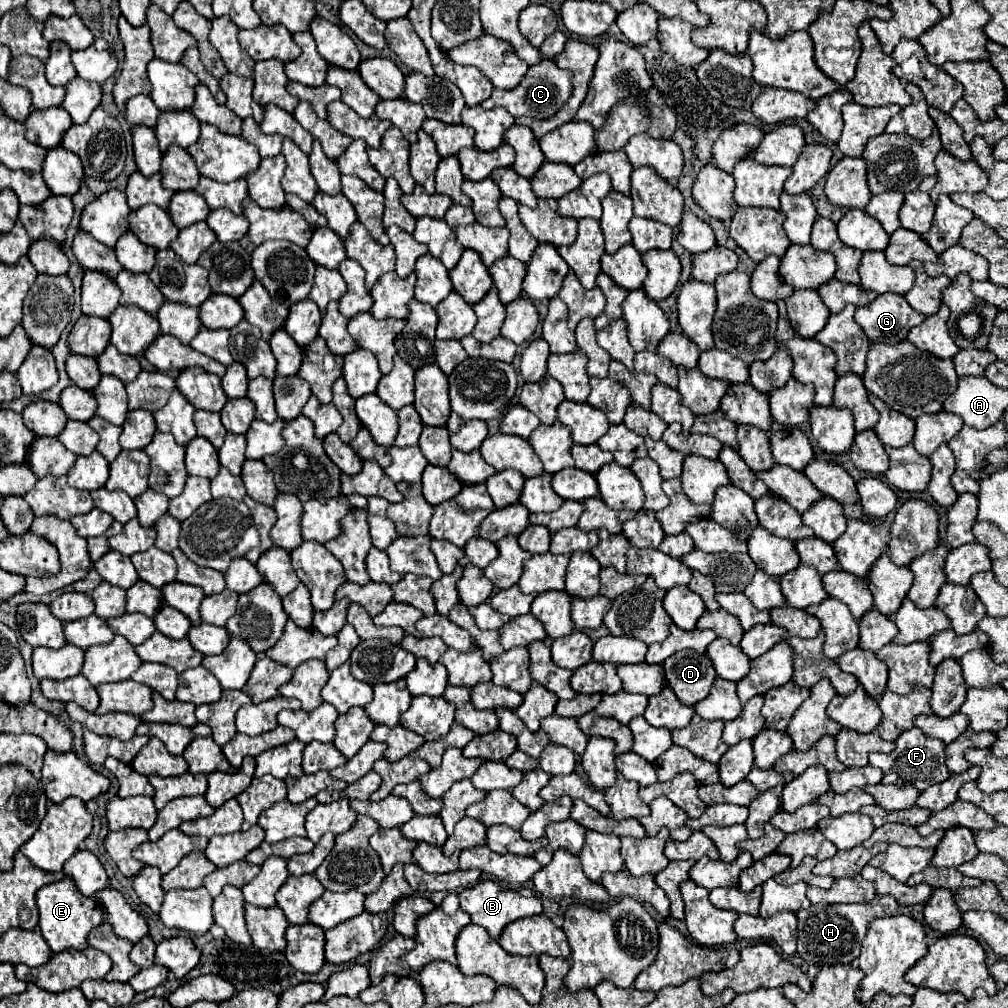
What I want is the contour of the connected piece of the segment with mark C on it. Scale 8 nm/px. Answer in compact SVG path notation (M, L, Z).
M542 60L540 64L528 68L524 80L516 88L512 88L512 90L494 88L492 96L488 100L484 100L482 106L486 110L502 106L514 118L518 118L518 116L532 116L532 118L544 120L544 118L552 118L564 106L564 102L568 100L570 94L572 94L572 74L568 70L558 68L552 60Z

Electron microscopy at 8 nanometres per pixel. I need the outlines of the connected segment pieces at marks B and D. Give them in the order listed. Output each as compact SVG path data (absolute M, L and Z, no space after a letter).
M482 880L474 886L468 886L458 896L460 896L460 908L470 914L472 922L486 928L486 932L496 940L500 938L500 932L504 930L506 924L510 924L518 918L542 914L542 900L538 896L524 896L520 890L504 888L504 886L496 884L494 880Z
M680 650L672 654L664 664L666 680L676 692L680 702L694 706L704 700L716 680L716 670L712 670L712 660L706 654L694 650Z

